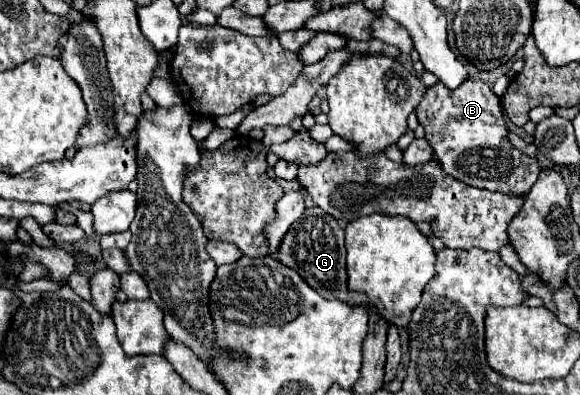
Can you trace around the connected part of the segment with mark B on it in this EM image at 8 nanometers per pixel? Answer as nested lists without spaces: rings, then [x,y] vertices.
[[[467,78],[459,88],[449,90],[441,82],[431,86],[417,106],[417,118],[425,128],[425,138],[435,150],[445,172],[469,186],[523,194],[535,184],[539,164],[509,142],[509,128],[503,118],[499,96],[481,80]]]

